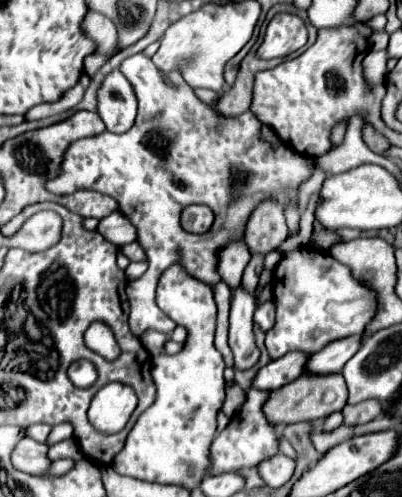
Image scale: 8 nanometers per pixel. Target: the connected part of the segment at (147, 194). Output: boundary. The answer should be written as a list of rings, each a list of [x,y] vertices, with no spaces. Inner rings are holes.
[[[135,54],[123,60],[121,72],[133,84],[139,100],[139,112],[133,128],[127,130],[125,134],[113,134],[105,130],[99,136],[75,140],[63,154],[59,176],[47,180],[45,188],[57,196],[71,194],[77,190],[95,190],[119,202],[119,210],[123,212],[123,216],[127,216],[131,224],[135,224],[137,242],[141,244],[149,260],[147,272],[141,278],[129,282],[127,286],[127,296],[131,306],[129,328],[135,336],[139,336],[147,328],[159,330],[163,334],[171,334],[177,324],[171,322],[169,316],[165,316],[155,302],[155,288],[159,276],[171,264],[179,264],[185,268],[189,276],[205,284],[213,286],[215,282],[219,282],[217,256],[215,256],[217,250],[225,246],[229,240],[237,240],[243,236],[245,222],[261,200],[273,198],[281,204],[285,204],[287,198],[297,200],[297,188],[309,176],[309,162],[287,144],[281,144],[277,150],[271,150],[265,142],[261,142],[259,140],[261,122],[251,112],[245,112],[243,116],[235,116],[235,118],[223,118],[211,106],[199,102],[191,86],[187,86],[183,80],[169,80],[171,84],[167,84],[165,74],[161,74],[151,62],[151,58],[147,58],[145,54]],[[189,202],[203,202],[211,206],[215,214],[215,222],[213,228],[207,230],[205,234],[189,234],[181,228],[179,214],[181,208],[187,206]]]

